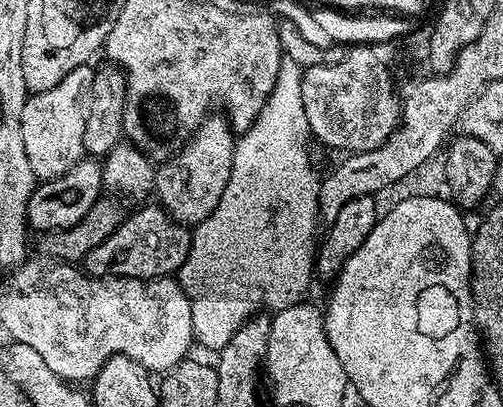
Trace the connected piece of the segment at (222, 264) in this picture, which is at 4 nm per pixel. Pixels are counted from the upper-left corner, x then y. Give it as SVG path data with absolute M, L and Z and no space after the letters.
M282 56L279 63L279 77L275 79L275 87L271 87L271 95L267 99L267 103L263 103L263 111L259 111L251 128L244 130L236 138L233 147L231 179L227 179L227 187L223 187L223 199L219 199L219 207L215 207L212 215L192 230L193 242L189 248L189 254L175 274L176 280L180 281L181 286L185 288L185 294L191 303L193 340L198 346L202 345L205 349L213 349L212 351L219 351L223 347L227 347L231 335L235 335L235 331L239 331L239 327L244 321L260 314L262 310L276 311L300 302L306 296L304 293L308 291L309 284L315 281L315 238L318 236L321 181L319 173L317 177L316 171L309 166L309 141L311 142L311 134L307 123L307 111L303 111L303 70L299 63L295 63L295 59Z

